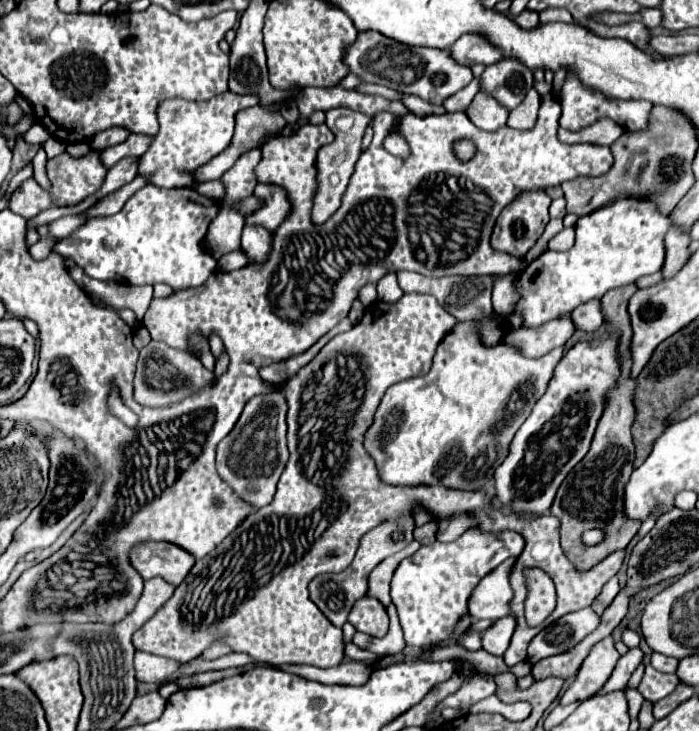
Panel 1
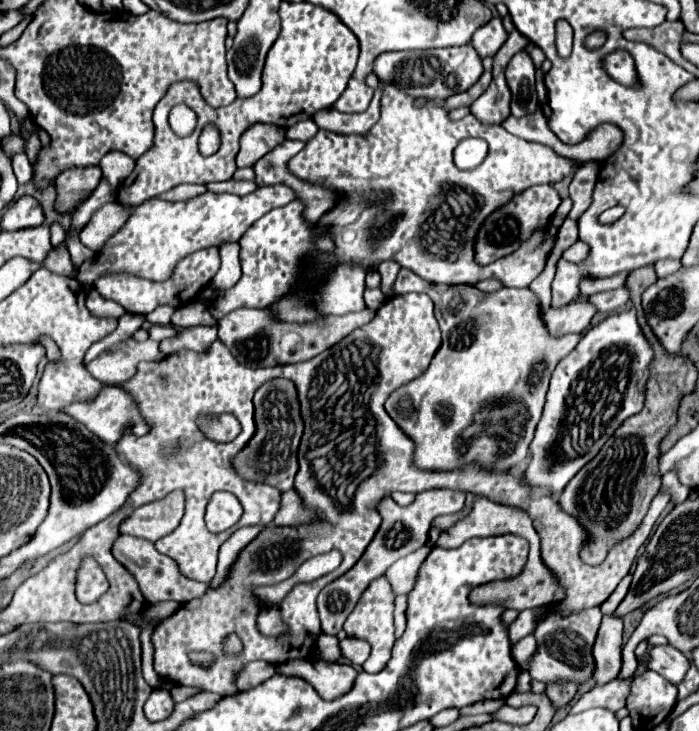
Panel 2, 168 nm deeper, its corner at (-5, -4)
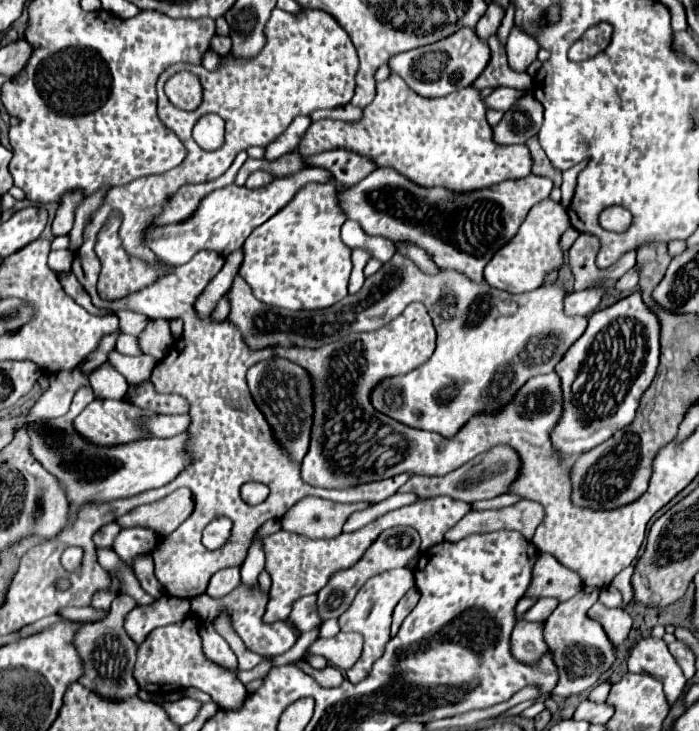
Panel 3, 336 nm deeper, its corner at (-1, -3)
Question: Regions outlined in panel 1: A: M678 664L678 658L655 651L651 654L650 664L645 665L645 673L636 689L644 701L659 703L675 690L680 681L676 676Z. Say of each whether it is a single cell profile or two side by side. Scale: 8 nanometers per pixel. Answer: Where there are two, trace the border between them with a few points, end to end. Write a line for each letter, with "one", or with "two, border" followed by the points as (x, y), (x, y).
A: two, border (649, 664), (661, 672), (675, 673)

